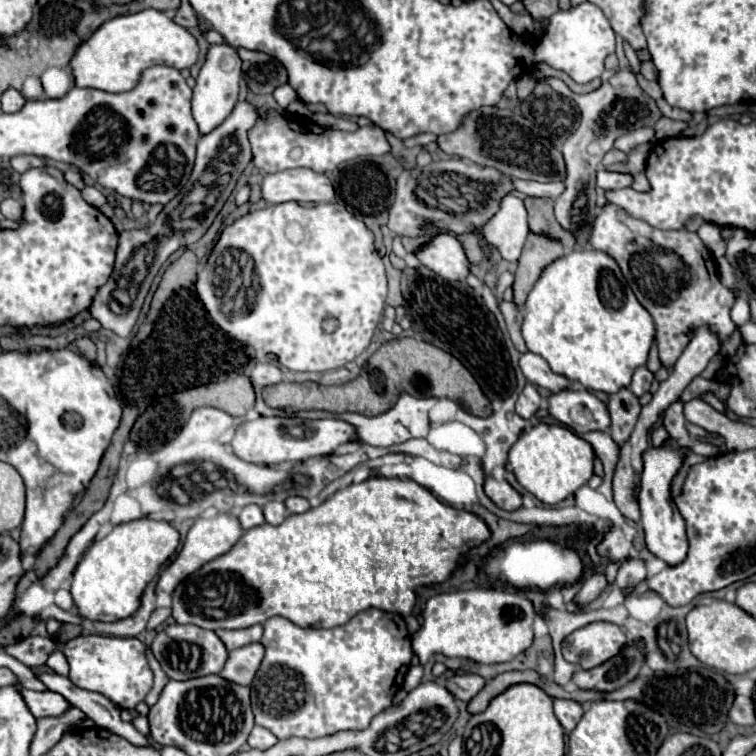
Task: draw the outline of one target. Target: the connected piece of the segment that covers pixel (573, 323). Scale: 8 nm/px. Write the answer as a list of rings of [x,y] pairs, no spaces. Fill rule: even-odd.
[[[573,250],[545,268],[525,304],[523,338],[553,372],[581,382],[587,390],[615,394],[631,384],[637,368],[647,364],[655,324],[625,284],[617,262],[605,252]]]

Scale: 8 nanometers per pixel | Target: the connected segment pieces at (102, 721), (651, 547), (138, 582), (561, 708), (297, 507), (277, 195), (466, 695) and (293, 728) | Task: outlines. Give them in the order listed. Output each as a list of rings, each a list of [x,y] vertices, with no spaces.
[[[39,672],[39,674],[35,674],[35,678],[39,678],[49,690],[61,694],[69,704],[81,708],[99,728],[105,728],[105,730],[129,740],[133,746],[139,746],[139,748],[151,746],[147,736],[137,732],[131,722],[121,720],[121,708],[117,704],[113,704],[111,700],[107,700],[105,696],[101,696],[97,692],[85,692],[85,690],[77,688],[67,676],[59,676],[53,672]]]
[[[667,442],[663,448],[653,448],[649,452],[645,452],[643,462],[645,462],[645,470],[641,476],[641,486],[639,486],[639,506],[641,506],[641,528],[645,532],[645,542],[647,542],[647,550],[661,558],[667,566],[677,566],[685,560],[687,556],[687,534],[685,534],[685,520],[681,520],[679,512],[673,510],[671,504],[671,478],[677,474],[683,456],[685,456],[685,448],[673,448],[673,442]]]
[[[141,518],[113,526],[103,540],[91,546],[73,572],[71,596],[79,616],[99,622],[115,622],[133,616],[141,604],[145,586],[175,554],[177,546],[179,532],[169,522]]]
[[[553,700],[553,704],[555,704],[555,716],[559,718],[561,726],[567,732],[571,732],[583,716],[583,706],[573,700]]]
[[[289,496],[287,500],[285,500],[285,506],[287,506],[287,510],[293,514],[301,514],[301,512],[307,512],[311,506],[309,506],[309,500],[307,498],[303,498],[303,496]]]
[[[295,168],[285,172],[267,174],[261,182],[261,198],[267,204],[283,202],[333,202],[333,184],[325,174],[317,174],[309,168]]]
[[[459,674],[459,676],[451,676],[445,686],[449,688],[449,692],[453,692],[457,696],[457,700],[469,702],[481,692],[481,688],[485,684],[487,684],[487,680],[477,674]]]
[[[379,608],[363,610],[347,624],[329,630],[301,628],[283,616],[275,616],[265,622],[261,644],[265,644],[265,658],[251,684],[251,704],[255,724],[271,730],[279,740],[293,736],[313,740],[343,730],[369,728],[371,720],[393,704],[391,700],[403,686],[413,658],[411,636],[403,616]]]

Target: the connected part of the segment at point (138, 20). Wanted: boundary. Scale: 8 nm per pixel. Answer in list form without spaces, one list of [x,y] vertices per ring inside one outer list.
[[[143,10],[137,14],[117,16],[105,22],[71,60],[75,84],[105,92],[129,92],[137,86],[141,74],[151,66],[171,66],[177,70],[191,68],[199,58],[199,44],[193,34],[175,24],[167,12]]]

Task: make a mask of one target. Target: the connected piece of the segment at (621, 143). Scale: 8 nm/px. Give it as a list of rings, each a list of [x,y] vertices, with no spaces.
[[[639,128],[639,130],[631,130],[623,136],[619,136],[615,140],[615,148],[621,150],[621,152],[631,152],[635,146],[639,144],[645,144],[645,142],[651,142],[647,138],[655,138],[655,130],[653,128]]]

